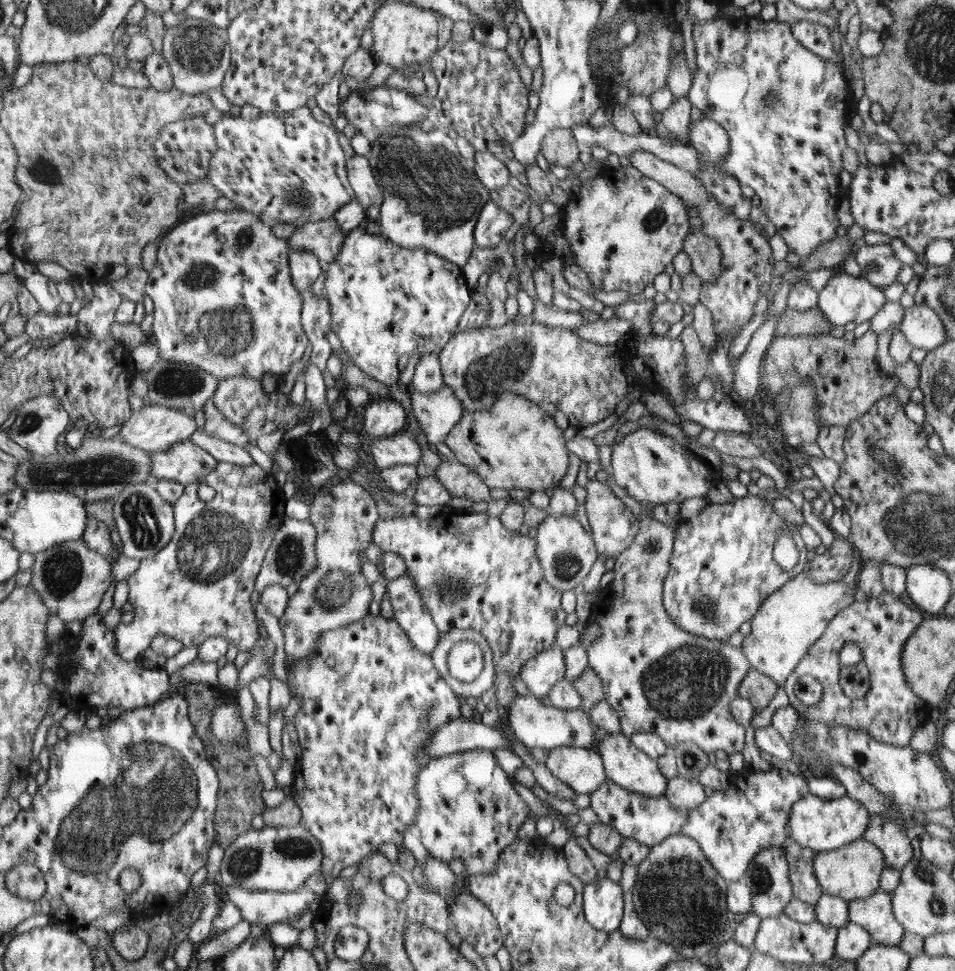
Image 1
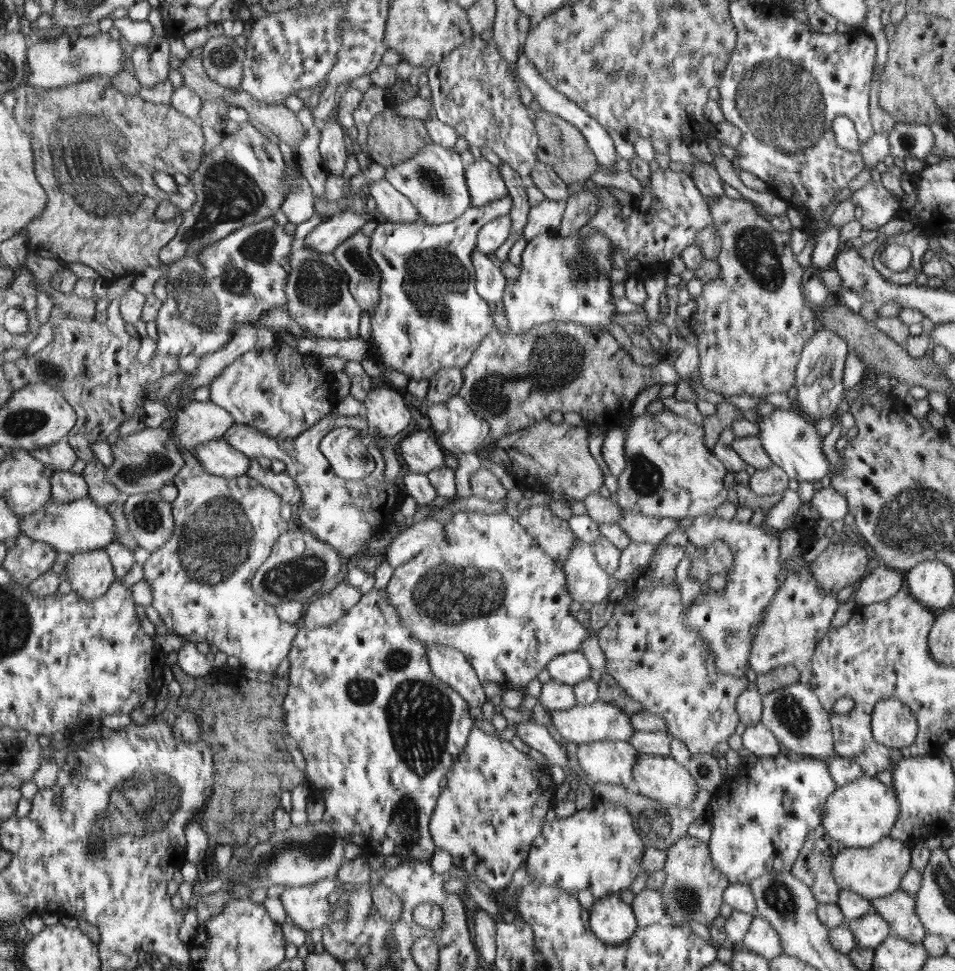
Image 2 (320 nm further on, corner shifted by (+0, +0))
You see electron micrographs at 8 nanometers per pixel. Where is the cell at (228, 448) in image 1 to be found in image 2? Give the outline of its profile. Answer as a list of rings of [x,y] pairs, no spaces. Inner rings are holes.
[[[255,458],[251,459],[251,468],[247,470],[247,475],[252,478],[259,479],[264,483],[264,486],[274,490],[281,497],[285,498],[285,502],[300,506],[303,501],[303,490],[300,490],[299,483],[295,478],[292,478],[291,472],[276,473],[271,469],[264,469],[258,464]]]

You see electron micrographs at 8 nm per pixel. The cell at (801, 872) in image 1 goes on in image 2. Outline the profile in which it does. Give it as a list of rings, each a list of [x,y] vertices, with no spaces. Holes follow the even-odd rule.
[[[820,826],[808,834],[793,864],[793,875],[812,889],[819,903],[837,902],[841,890],[834,880],[832,865],[834,857],[843,847],[841,842],[830,838]]]

